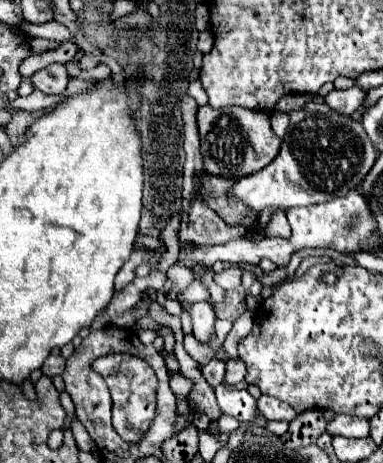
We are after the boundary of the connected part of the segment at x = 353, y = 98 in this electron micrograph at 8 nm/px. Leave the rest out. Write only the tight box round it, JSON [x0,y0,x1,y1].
[325,87,367,115]

